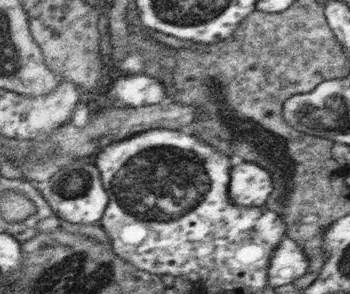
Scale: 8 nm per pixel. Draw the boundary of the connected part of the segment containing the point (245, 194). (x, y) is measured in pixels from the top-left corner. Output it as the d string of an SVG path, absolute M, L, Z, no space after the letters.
M235 161L231 168L230 200L236 205L262 207L275 190L273 174L253 162Z

